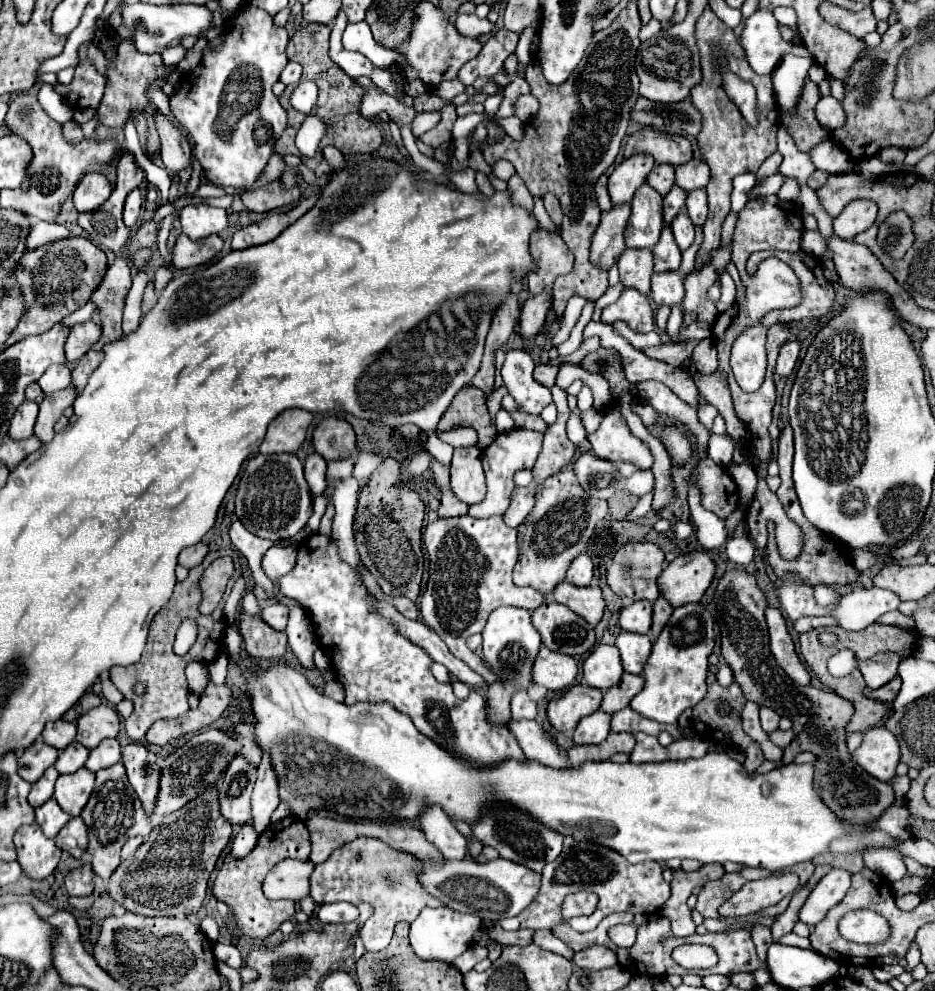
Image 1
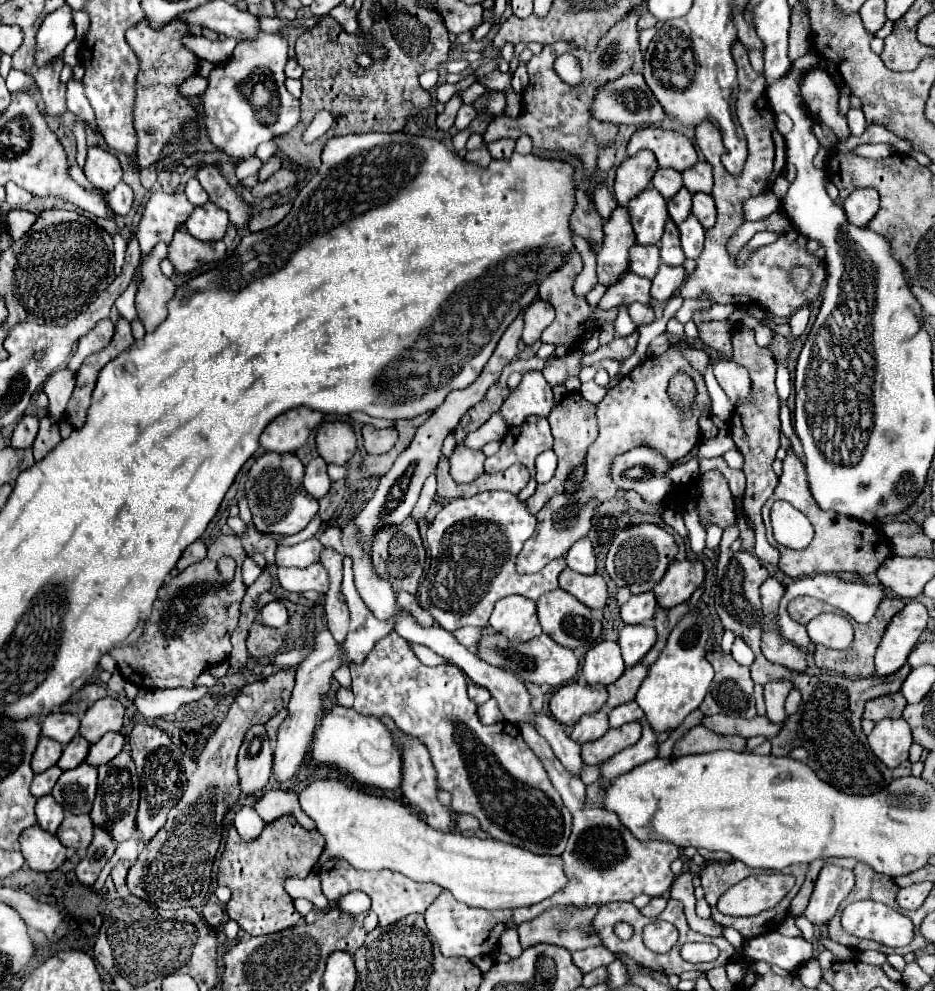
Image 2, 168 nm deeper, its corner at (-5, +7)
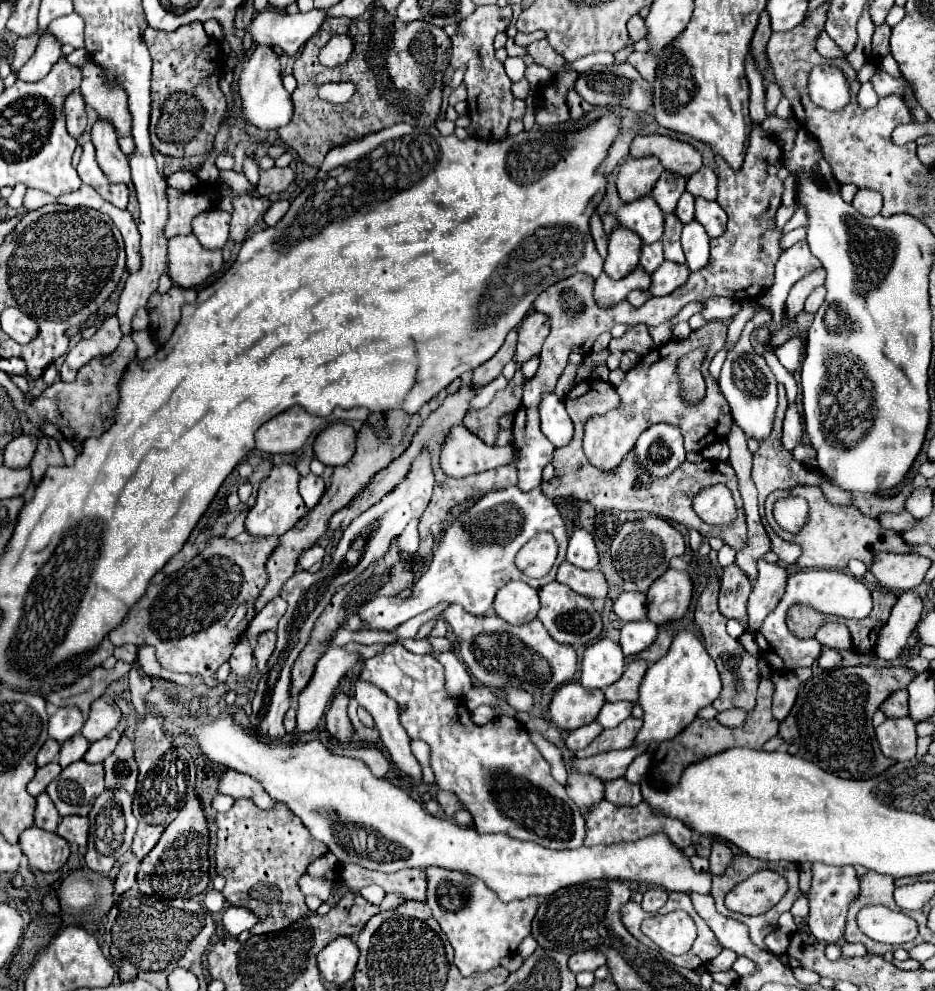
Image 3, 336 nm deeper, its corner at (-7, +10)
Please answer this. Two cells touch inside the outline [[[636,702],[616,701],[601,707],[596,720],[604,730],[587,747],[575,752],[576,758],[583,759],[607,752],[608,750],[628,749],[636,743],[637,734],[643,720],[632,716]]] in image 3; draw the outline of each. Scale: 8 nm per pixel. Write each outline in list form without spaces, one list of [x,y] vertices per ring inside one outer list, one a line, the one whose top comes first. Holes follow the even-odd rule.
[[[606,701],[599,710],[596,720],[604,729],[613,729],[614,727],[618,727],[625,719],[632,717],[633,706],[635,705],[636,702]]]
[[[629,717],[618,727],[604,729],[587,747],[575,752],[576,758],[583,759],[607,752],[608,750],[628,749],[636,743],[637,734],[643,726],[643,720]]]

